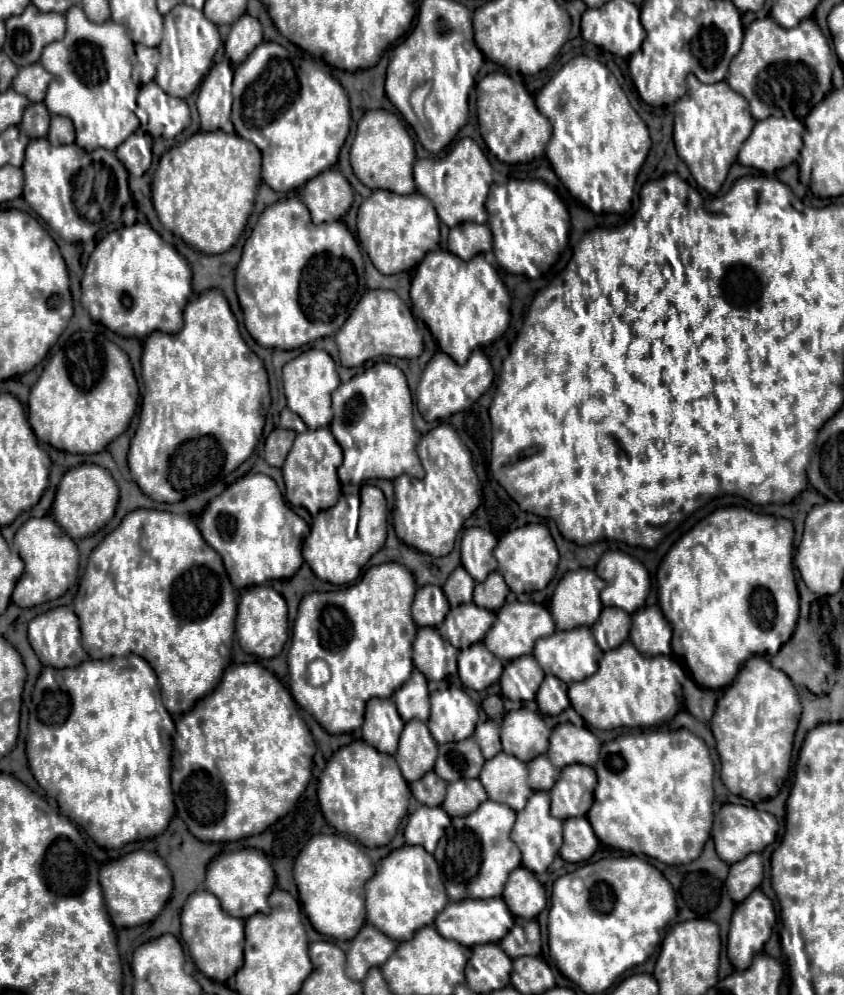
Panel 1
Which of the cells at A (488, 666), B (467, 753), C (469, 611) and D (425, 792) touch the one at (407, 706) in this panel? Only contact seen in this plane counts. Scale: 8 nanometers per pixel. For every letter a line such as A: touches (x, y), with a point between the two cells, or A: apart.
A: apart
B: apart
C: apart
D: apart

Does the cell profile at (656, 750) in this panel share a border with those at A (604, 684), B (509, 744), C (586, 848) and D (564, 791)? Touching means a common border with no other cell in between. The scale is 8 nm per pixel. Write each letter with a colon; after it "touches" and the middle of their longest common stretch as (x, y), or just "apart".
A: touches (647, 728)
B: apart
C: touches (593, 831)
D: touches (594, 789)

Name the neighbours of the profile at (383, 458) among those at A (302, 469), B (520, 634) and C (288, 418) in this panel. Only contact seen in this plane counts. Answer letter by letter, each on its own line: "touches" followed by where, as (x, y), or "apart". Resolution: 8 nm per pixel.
A: touches (342, 454)
B: apart
C: apart

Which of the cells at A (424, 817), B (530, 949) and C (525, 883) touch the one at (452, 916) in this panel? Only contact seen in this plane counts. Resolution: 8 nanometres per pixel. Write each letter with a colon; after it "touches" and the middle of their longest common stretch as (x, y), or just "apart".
A: apart
B: touches (508, 931)
C: touches (507, 907)

